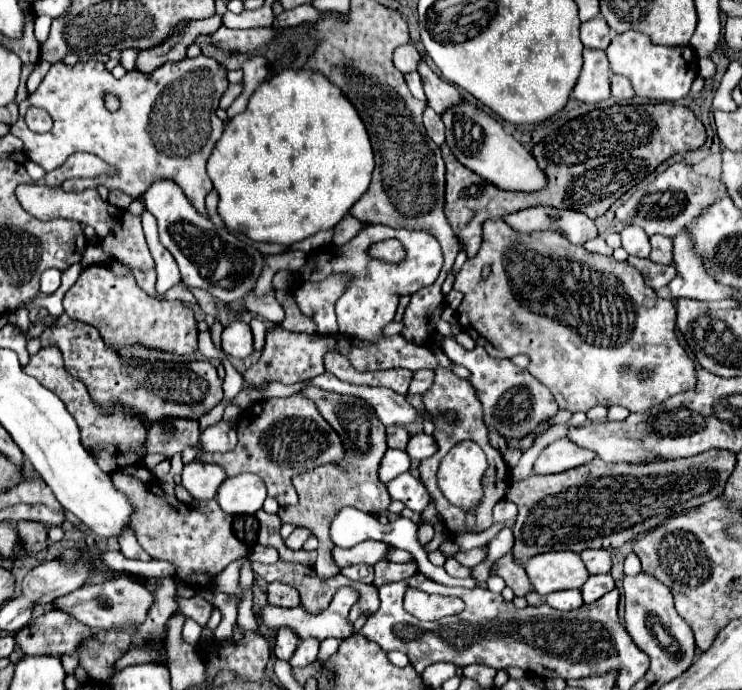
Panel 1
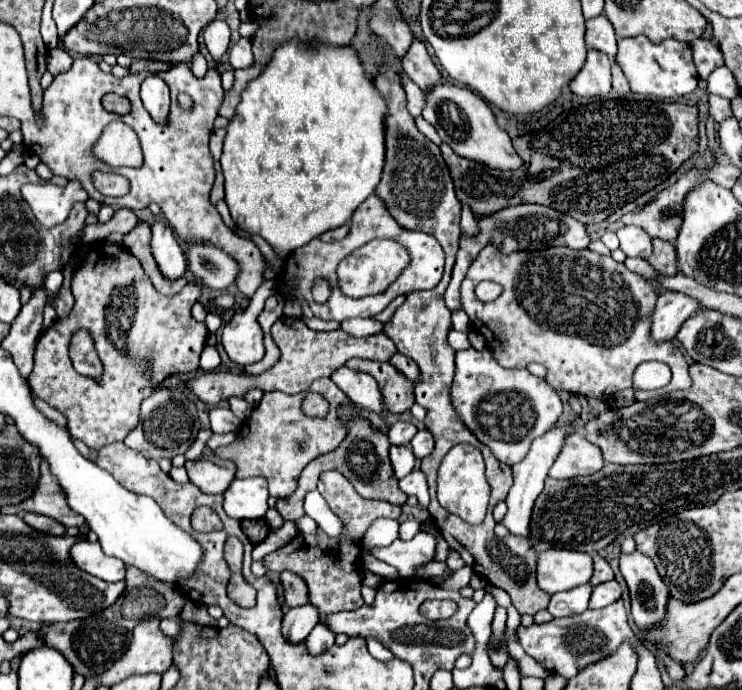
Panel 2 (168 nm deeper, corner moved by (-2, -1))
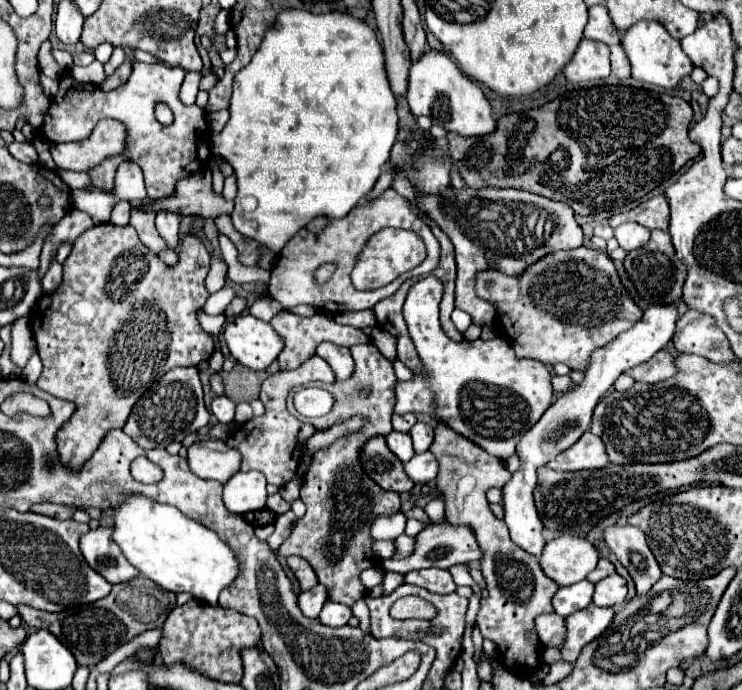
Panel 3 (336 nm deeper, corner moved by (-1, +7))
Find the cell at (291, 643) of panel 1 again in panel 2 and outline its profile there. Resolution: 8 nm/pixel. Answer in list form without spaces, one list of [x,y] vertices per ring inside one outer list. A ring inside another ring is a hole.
[[[306,604],[300,608],[290,608],[282,618],[282,634],[290,644],[304,642],[310,630],[320,622],[320,614],[314,606]]]

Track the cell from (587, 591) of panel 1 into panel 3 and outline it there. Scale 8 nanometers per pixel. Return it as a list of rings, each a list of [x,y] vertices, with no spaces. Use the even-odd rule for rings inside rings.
[[[611,574],[595,584],[593,604],[597,604],[599,608],[615,608],[625,602],[625,596],[627,596],[625,578],[621,578],[619,574]]]

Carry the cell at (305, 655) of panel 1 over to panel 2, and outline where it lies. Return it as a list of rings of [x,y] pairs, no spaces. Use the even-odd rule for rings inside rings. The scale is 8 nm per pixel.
[[[316,624],[312,628],[312,632],[308,634],[308,638],[306,638],[306,650],[308,650],[308,654],[312,654],[312,656],[324,654],[326,650],[330,650],[334,646],[334,638],[336,636],[326,626]]]

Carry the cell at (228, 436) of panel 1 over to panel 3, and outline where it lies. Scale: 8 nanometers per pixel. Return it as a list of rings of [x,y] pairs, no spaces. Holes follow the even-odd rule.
[[[221,396],[221,398],[215,398],[211,402],[211,410],[215,414],[215,418],[223,424],[231,424],[233,422],[233,416],[235,416],[235,404],[227,398],[227,396]]]

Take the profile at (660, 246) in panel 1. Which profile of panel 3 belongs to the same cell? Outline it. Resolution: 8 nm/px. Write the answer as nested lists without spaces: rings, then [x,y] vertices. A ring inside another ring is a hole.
[[[653,230],[651,240],[633,252],[627,252],[623,266],[627,270],[629,280],[635,284],[639,296],[649,304],[675,304],[683,296],[683,284],[687,278],[685,264],[675,256],[675,248],[671,236],[663,230]]]

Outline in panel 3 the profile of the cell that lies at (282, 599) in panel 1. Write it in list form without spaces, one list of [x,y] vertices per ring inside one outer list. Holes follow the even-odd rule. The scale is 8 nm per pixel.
[[[289,556],[287,564],[293,570],[293,574],[297,576],[299,584],[301,584],[301,590],[311,590],[317,584],[317,576],[315,576],[311,564],[305,558],[301,558],[301,556]]]

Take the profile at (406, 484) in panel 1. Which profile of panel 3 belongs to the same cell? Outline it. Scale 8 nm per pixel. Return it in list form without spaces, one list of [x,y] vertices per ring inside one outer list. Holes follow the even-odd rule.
[[[427,450],[421,454],[415,454],[407,464],[405,464],[405,472],[409,474],[409,478],[413,478],[415,484],[419,482],[429,482],[437,476],[439,464],[437,458]]]

